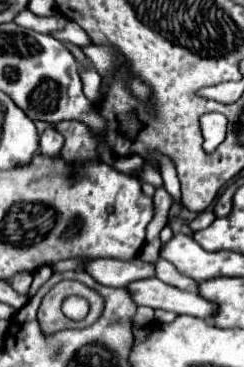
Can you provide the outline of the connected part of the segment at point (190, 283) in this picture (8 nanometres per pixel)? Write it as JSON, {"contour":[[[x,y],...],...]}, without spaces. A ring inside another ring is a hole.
{"contour":[[[163,258],[157,260],[157,278],[163,280],[165,284],[173,284],[173,286],[177,286],[181,290],[197,290],[199,288],[197,280],[179,274],[179,270],[173,264],[169,264],[167,260],[163,260]]]}

